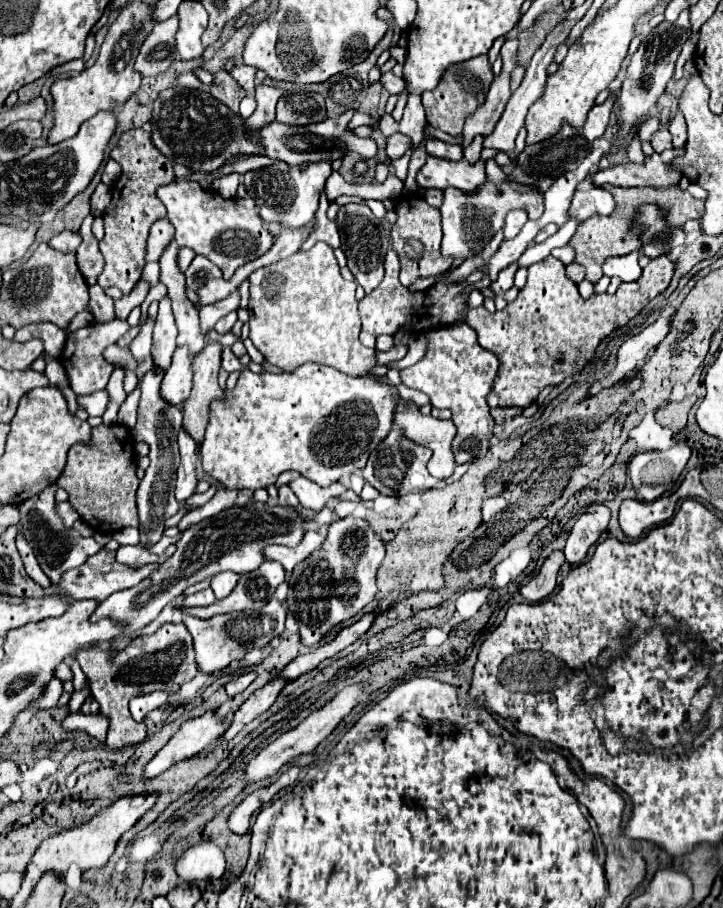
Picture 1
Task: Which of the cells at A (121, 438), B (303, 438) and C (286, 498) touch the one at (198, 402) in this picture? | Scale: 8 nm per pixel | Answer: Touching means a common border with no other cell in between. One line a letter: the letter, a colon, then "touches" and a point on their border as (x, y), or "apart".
A: apart
B: touches (209, 416)
C: apart

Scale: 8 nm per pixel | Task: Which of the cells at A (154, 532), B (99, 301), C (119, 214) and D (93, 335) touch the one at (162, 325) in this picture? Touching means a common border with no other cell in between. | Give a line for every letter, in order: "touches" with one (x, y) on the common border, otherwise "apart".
A: touches (158, 367)
B: apart
C: apart
D: apart

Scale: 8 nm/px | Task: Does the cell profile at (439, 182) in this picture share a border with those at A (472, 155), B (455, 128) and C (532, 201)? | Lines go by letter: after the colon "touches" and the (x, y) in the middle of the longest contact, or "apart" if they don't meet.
A: touches (470, 163)
B: apart
C: touches (476, 190)

